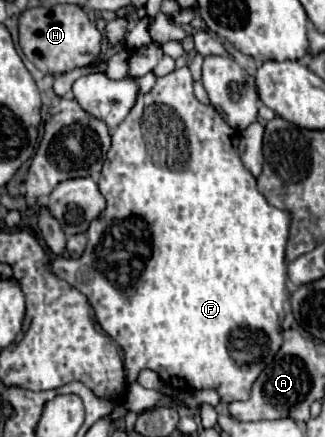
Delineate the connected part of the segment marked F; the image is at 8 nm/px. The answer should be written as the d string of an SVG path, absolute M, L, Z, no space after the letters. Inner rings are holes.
M188 66L176 68L174 72L166 74L164 78L156 80L156 86L138 98L130 114L122 120L122 124L112 130L112 146L108 150L104 168L100 172L98 188L102 196L106 198L104 212L90 222L88 228L88 244L84 254L78 260L66 260L66 258L50 258L50 270L66 280L70 286L86 294L90 306L98 314L100 328L124 350L124 368L126 368L126 380L132 384L136 382L136 376L144 368L152 368L164 384L170 384L170 380L182 378L186 384L194 390L200 388L214 388L218 390L220 398L226 402L232 400L246 400L250 394L252 382L260 376L264 370L268 358L274 358L274 354L282 346L282 314L284 314L284 302L288 300L286 290L286 264L284 264L284 248L290 234L290 214L286 210L274 208L256 188L256 178L246 170L246 166L240 160L238 154L238 132L232 130L224 118L210 106L196 100L192 92L192 74ZM108 310L116 312L116 320L108 320Z

